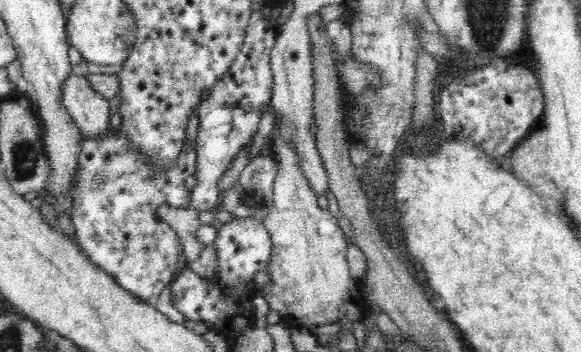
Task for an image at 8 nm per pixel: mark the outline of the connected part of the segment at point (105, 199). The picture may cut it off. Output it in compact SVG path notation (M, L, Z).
M125 123L113 131L106 128L103 135L78 136L78 154L76 168L72 175L68 196L73 202L70 219L76 229L76 240L85 250L85 254L100 268L113 275L132 294L148 302L156 297L174 280L176 274L188 271L190 261L177 231L157 215L161 205L169 207L189 208L192 203L192 191L187 187L187 177L194 175L197 167L197 142L184 137L184 144L172 163L157 164L149 154L137 150L133 140L129 138Z

